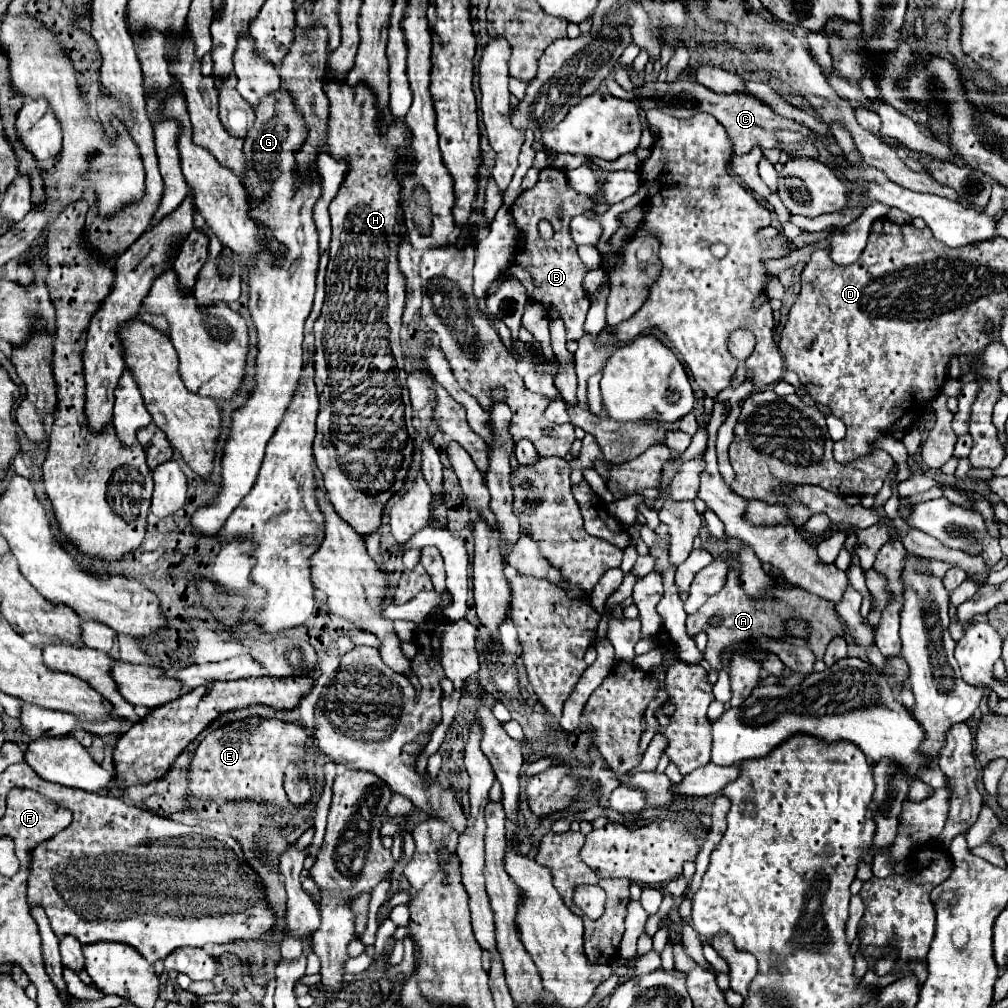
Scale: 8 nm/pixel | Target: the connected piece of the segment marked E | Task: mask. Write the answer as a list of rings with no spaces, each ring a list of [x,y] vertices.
[[[245,719],[241,723],[231,723],[213,731],[213,735],[205,737],[191,761],[189,771],[189,789],[199,801],[237,801],[237,799],[267,799],[267,803],[275,811],[295,813],[297,809],[289,803],[283,789],[283,771],[295,761],[301,769],[305,769],[303,753],[305,753],[305,731],[295,723],[283,723],[277,719]]]

